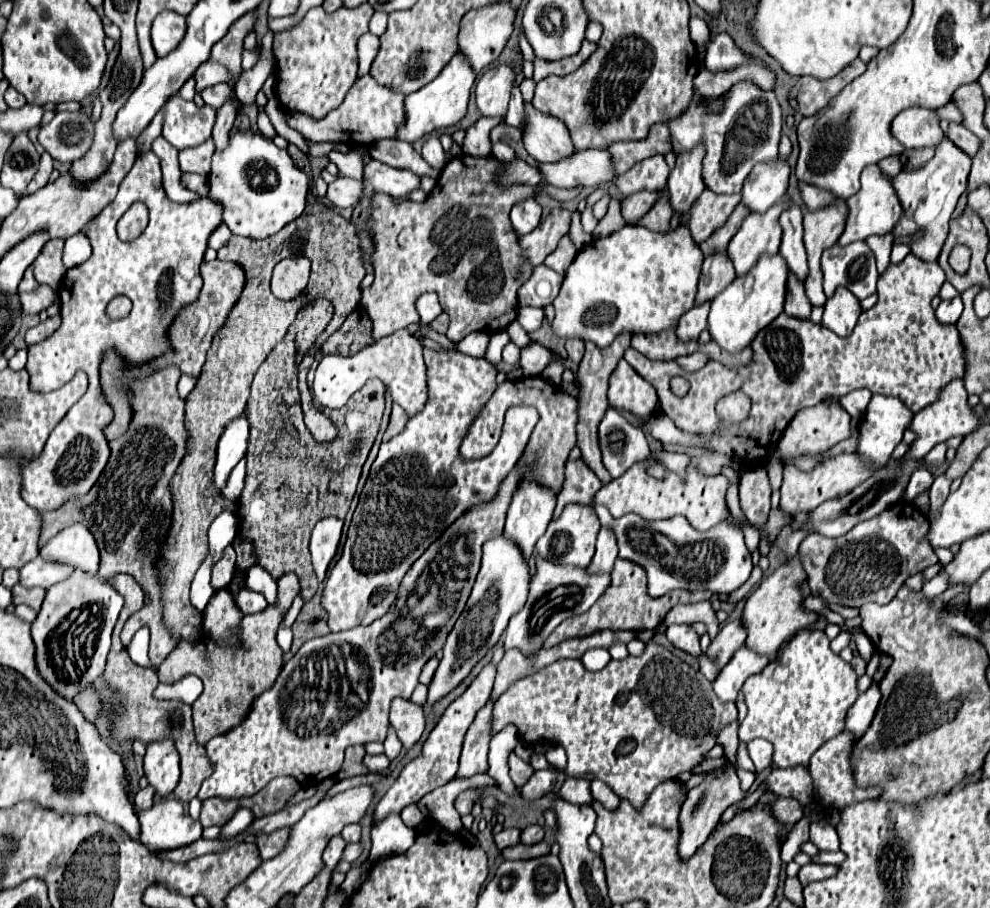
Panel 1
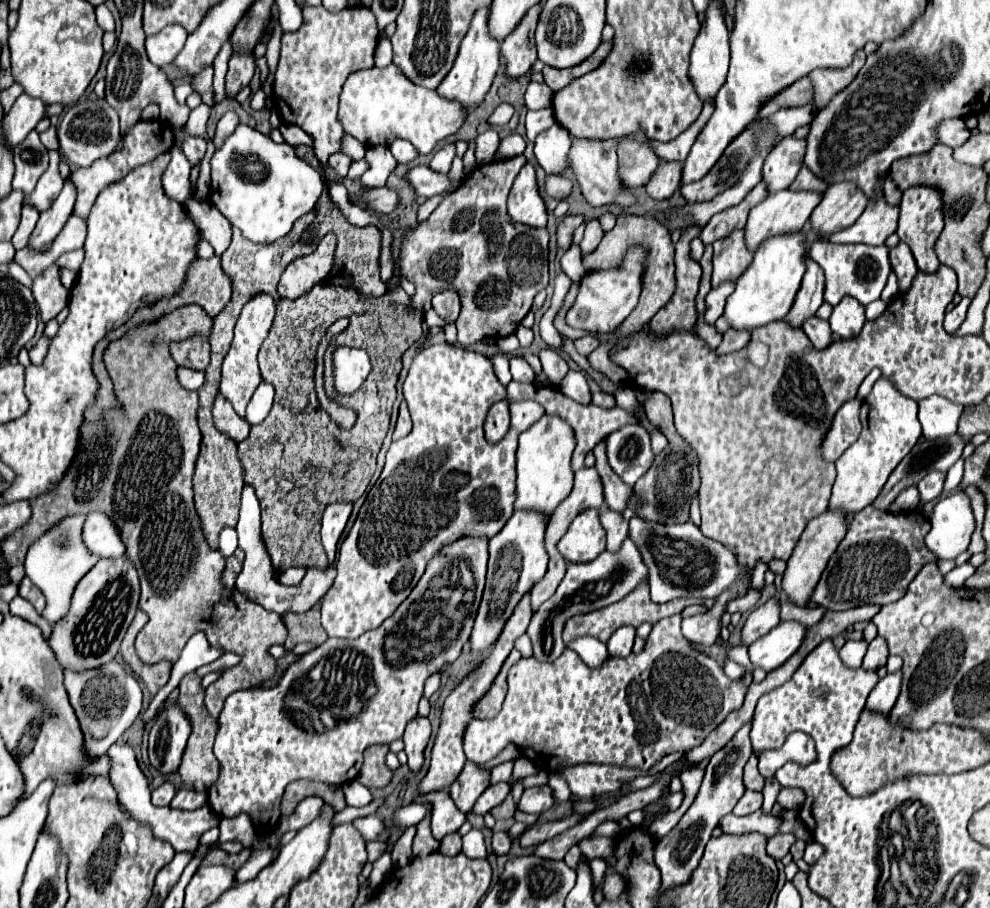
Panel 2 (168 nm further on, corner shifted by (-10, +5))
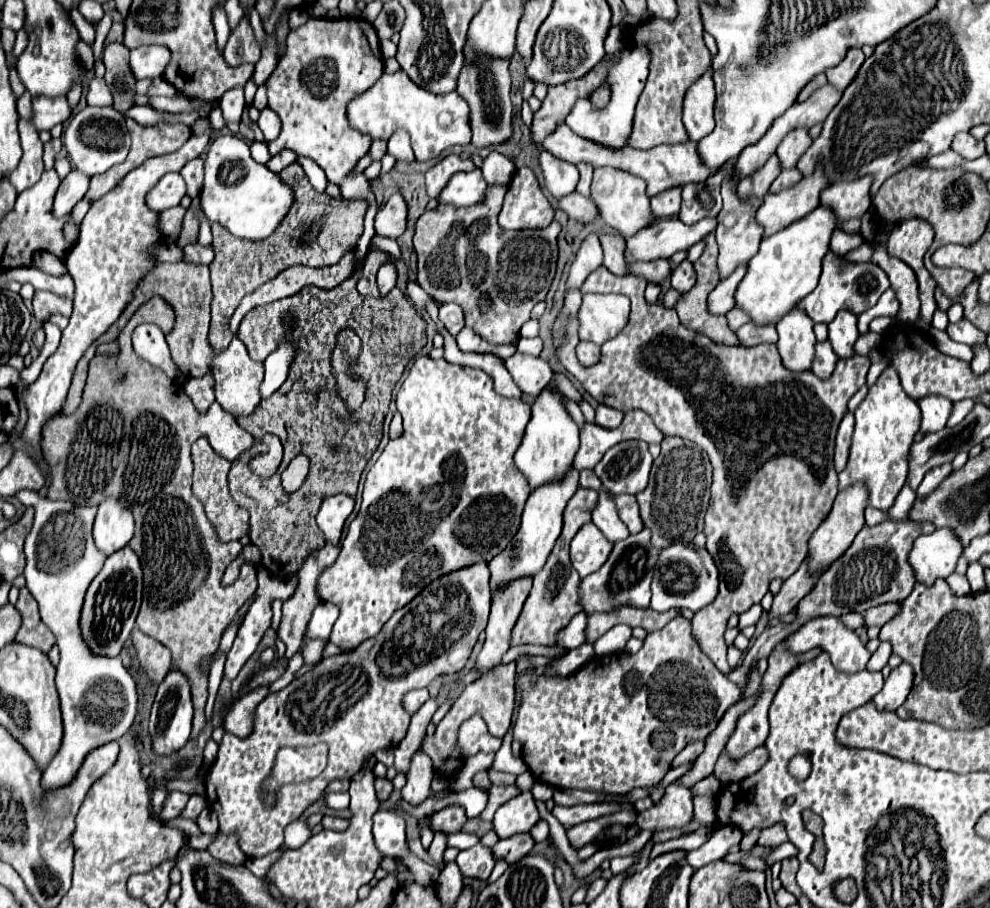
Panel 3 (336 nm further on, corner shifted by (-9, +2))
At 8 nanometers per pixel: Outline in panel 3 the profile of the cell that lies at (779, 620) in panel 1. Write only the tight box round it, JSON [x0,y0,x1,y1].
[806,483,868,575]

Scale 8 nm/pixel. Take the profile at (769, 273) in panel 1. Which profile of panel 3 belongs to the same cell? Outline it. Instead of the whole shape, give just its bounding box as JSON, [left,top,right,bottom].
[736,205,834,325]

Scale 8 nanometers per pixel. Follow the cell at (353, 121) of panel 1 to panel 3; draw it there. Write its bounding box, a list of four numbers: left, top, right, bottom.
[346,69,470,161]

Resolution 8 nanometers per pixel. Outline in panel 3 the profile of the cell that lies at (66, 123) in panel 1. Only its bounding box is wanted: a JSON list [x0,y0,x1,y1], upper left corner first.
[62,107,130,177]

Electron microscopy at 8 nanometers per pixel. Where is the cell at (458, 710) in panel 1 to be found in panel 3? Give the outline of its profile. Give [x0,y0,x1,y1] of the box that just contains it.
[476,577,532,675]

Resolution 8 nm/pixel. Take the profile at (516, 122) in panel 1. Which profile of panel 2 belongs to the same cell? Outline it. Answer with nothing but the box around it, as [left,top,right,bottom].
[535,123,569,174]

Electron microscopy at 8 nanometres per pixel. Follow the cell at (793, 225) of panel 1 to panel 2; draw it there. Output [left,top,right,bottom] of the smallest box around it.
[783,260,825,328]

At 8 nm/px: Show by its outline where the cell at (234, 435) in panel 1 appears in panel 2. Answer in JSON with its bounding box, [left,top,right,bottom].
[247,382,273,426]

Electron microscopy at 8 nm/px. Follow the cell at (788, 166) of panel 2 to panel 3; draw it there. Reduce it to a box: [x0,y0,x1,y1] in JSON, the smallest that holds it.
[776,129,812,169]

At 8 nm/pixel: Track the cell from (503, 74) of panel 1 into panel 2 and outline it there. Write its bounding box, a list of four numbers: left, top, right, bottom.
[501,4,543,78]

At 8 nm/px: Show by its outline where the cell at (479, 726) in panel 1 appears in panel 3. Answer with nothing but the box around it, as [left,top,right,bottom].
[432,805,468,833]

